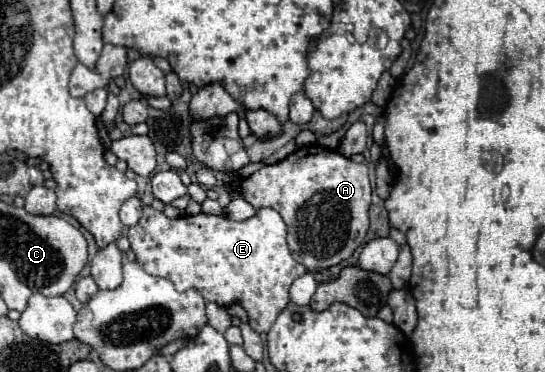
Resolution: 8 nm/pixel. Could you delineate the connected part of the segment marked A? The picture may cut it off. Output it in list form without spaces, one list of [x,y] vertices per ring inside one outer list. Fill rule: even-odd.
[[[318,143],[304,145],[276,165],[264,165],[256,173],[242,179],[242,197],[258,211],[272,207],[278,211],[288,227],[288,247],[292,257],[310,273],[334,267],[346,261],[362,243],[368,233],[368,207],[370,207],[370,179],[366,163],[354,163],[338,151],[320,147]]]

